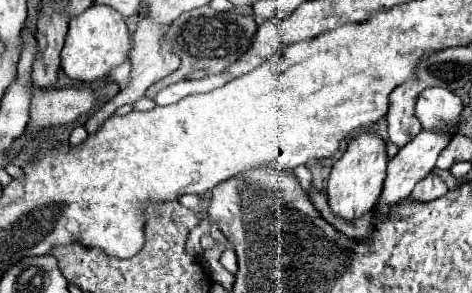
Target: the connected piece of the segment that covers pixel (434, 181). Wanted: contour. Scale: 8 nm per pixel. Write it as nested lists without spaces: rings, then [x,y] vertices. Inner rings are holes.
[[[429,174],[421,182],[415,184],[413,192],[409,194],[409,200],[411,202],[431,202],[431,200],[437,200],[437,198],[441,198],[445,194],[447,194],[445,182],[439,176]]]

